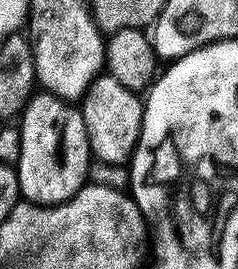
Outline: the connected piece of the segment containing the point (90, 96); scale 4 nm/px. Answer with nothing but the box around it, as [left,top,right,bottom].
[79,74,144,165]

